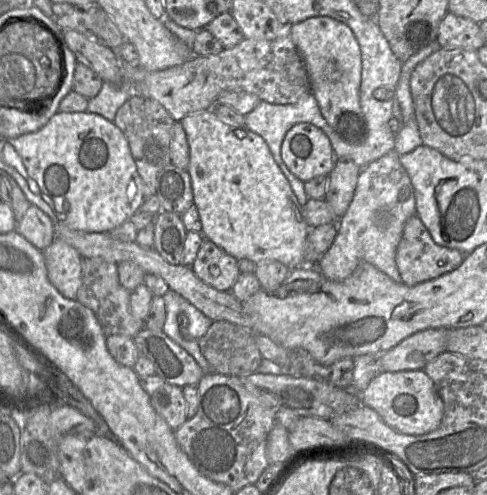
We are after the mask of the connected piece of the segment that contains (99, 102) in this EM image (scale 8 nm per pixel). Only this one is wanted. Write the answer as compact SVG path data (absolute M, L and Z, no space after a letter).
M124 78L122 85L114 85L104 81L100 92L94 98L89 99L86 111L98 114L113 122L118 109L133 93L126 78Z

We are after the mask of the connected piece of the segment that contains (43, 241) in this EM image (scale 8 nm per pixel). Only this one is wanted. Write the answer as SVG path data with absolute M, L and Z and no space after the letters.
M30 205L16 230L34 247L45 250L55 240L55 224L42 210Z

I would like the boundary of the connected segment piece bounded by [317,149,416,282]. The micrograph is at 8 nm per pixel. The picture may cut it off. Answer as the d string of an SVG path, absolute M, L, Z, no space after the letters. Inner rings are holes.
M394 149L369 163L360 171L353 199L345 214L337 220L337 235L331 247L318 262L317 268L328 280L342 281L349 277L362 261L366 261L376 266L395 282L401 282L396 264L396 250L407 219L415 214L416 202L412 182L400 162L400 155ZM403 187L409 189L409 196L406 200L399 198L399 192Z

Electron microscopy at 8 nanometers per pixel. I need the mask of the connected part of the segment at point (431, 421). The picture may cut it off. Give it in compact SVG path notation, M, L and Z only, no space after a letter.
M422 370L378 372L361 394L364 405L376 411L394 430L407 435L424 435L436 430L442 421L444 404L432 379Z

